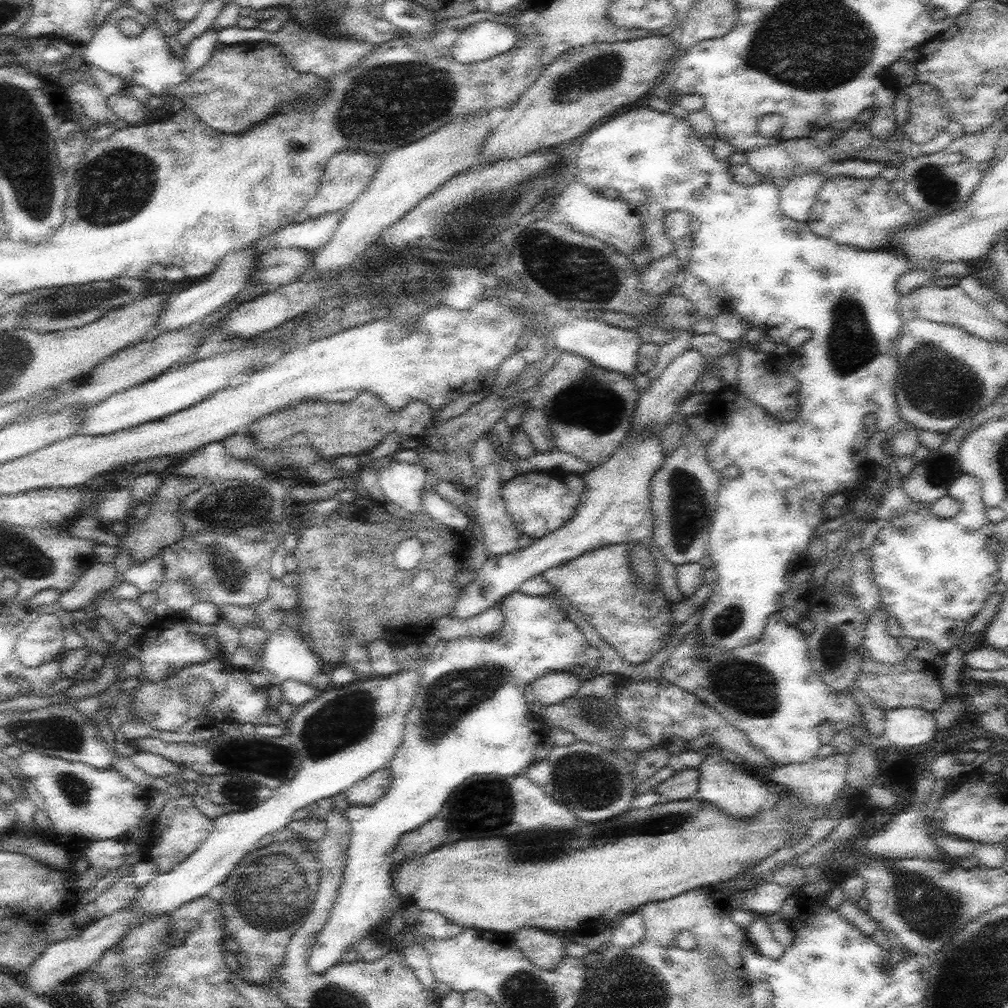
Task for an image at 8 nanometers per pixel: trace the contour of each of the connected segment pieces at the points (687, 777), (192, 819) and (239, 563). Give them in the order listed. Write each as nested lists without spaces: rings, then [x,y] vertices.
[[[697,769],[676,772],[663,782],[654,785],[653,791],[660,794],[660,803],[695,798],[699,789],[699,775]]]
[[[192,796],[171,797],[146,830],[147,841],[141,847],[143,856],[158,865],[159,874],[166,874],[196,852],[212,828],[214,819],[204,815],[194,805]]]
[[[272,531],[252,542],[230,534],[183,534],[172,547],[165,546],[160,554],[165,564],[165,578],[157,590],[160,604],[175,613],[187,612],[197,603],[197,592],[203,590],[209,594],[220,613],[224,605],[255,608],[269,596],[269,584],[273,579],[270,559],[279,543]]]

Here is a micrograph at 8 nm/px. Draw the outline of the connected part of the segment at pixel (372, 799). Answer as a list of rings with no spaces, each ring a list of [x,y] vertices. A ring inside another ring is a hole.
[[[389,767],[376,770],[370,777],[358,781],[356,785],[351,786],[346,794],[350,805],[371,805],[378,802],[387,790],[390,788],[392,782],[392,774]]]

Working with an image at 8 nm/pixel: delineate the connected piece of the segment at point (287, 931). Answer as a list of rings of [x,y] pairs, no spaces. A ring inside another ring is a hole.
[[[288,838],[257,847],[246,854],[226,879],[226,894],[222,897],[222,912],[226,921],[228,937],[234,939],[248,957],[245,972],[251,982],[262,984],[271,979],[284,962],[291,938],[311,912],[320,884],[321,864],[311,854],[304,841]]]

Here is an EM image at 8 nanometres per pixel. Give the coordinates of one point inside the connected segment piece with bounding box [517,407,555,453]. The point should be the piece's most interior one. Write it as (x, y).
(534, 421)

